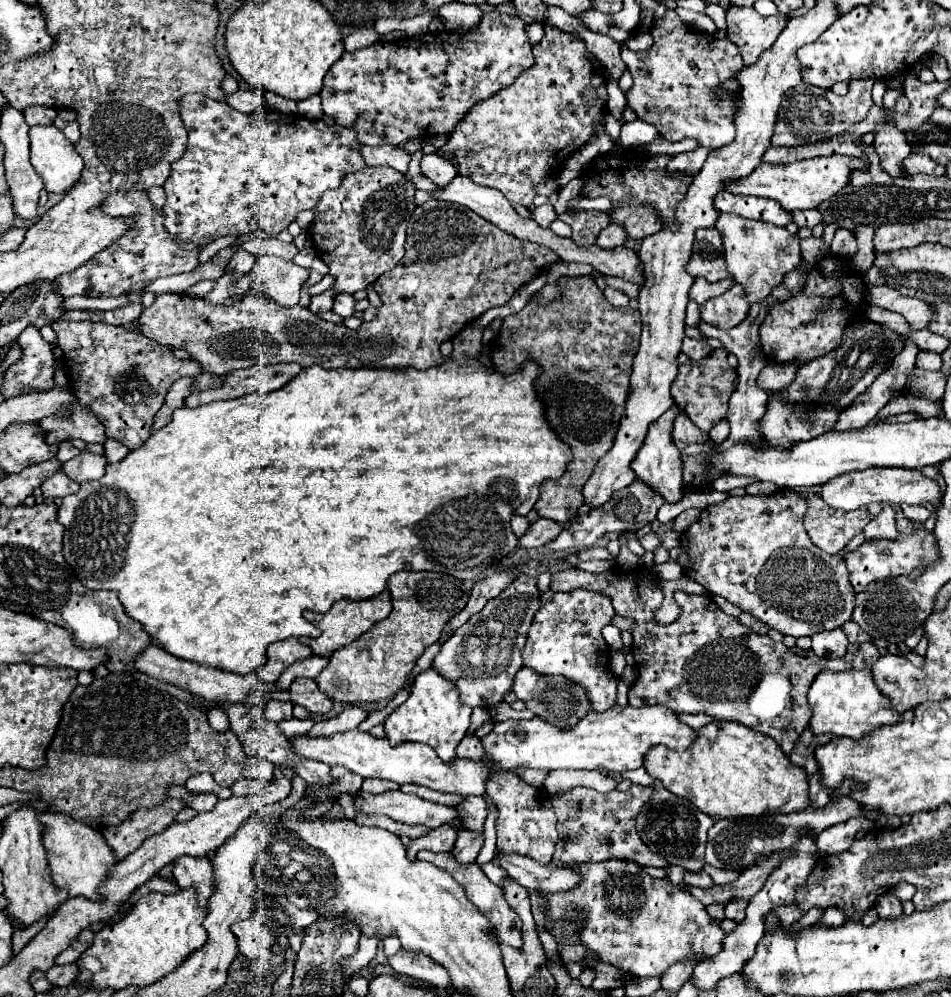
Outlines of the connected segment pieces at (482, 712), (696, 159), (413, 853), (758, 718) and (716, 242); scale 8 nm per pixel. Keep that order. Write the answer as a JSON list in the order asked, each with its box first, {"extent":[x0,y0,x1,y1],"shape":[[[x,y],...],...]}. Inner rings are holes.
[{"extent":[467,708,491,734],"shape":[[[475,708],[475,710],[473,710],[473,716],[471,716],[471,726],[469,726],[467,734],[475,734],[475,730],[477,730],[481,724],[485,724],[489,718],[491,718],[491,716],[489,716],[489,712],[487,712],[485,708]]]},{"extent":[665,148,709,176],"shape":[[[695,148],[695,150],[689,150],[689,152],[681,152],[681,154],[675,154],[669,164],[665,166],[665,172],[667,174],[685,174],[685,176],[695,176],[705,158],[709,154],[709,148]]]},{"extent":[407,824,457,860],"shape":[[[449,824],[439,826],[435,830],[429,830],[427,834],[413,838],[411,844],[407,846],[407,858],[409,860],[417,860],[417,852],[419,850],[429,850],[429,852],[451,852],[453,844],[457,838],[457,830]]]},{"extent":[551,568,879,754],"shape":[[[567,568],[561,572],[555,572],[551,578],[551,590],[553,592],[569,592],[575,588],[589,588],[595,592],[603,592],[613,600],[613,608],[619,616],[631,616],[637,620],[637,626],[633,630],[633,656],[635,666],[639,670],[637,682],[629,688],[629,704],[631,706],[643,706],[643,704],[665,704],[673,708],[677,714],[709,714],[717,720],[733,720],[739,724],[745,724],[757,732],[763,732],[771,736],[785,754],[789,754],[801,736],[801,732],[809,724],[809,706],[807,706],[807,690],[815,676],[821,670],[849,670],[849,668],[871,668],[877,658],[879,650],[871,642],[863,642],[855,646],[855,654],[849,652],[843,658],[837,660],[821,660],[819,656],[813,656],[813,650],[801,650],[801,648],[787,648],[783,642],[773,642],[769,636],[761,636],[751,632],[751,628],[743,626],[737,618],[727,616],[721,612],[721,608],[707,596],[687,594],[687,592],[675,592],[675,602],[683,608],[679,620],[675,620],[669,626],[661,626],[653,622],[653,610],[659,608],[663,602],[663,594],[657,586],[653,586],[651,580],[647,580],[641,572],[623,572],[621,568],[611,568],[601,574],[591,574],[579,568]]]},{"extent":[689,228,731,282],"shape":[[[717,228],[697,230],[695,244],[693,244],[693,256],[689,262],[689,272],[695,278],[703,276],[709,282],[731,278],[731,272],[725,266],[723,236]]]}]

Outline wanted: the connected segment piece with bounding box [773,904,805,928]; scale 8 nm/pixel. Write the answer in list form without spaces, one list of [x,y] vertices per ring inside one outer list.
[[[789,904],[789,906],[779,906],[779,908],[773,908],[773,912],[779,916],[779,922],[781,926],[791,926],[793,922],[797,922],[805,912],[801,912],[801,908],[797,908],[797,904]]]

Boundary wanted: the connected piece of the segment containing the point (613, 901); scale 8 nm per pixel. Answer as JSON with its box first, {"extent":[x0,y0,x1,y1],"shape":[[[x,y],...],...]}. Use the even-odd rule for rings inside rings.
{"extent":[545,860,725,978],"shape":[[[605,860],[605,862],[589,862],[573,866],[583,874],[581,888],[573,892],[559,892],[557,896],[545,894],[549,908],[547,914],[553,918],[563,916],[585,916],[587,926],[581,930],[581,942],[589,946],[601,962],[613,964],[625,972],[631,972],[639,978],[661,976],[671,964],[689,958],[691,954],[703,952],[705,956],[713,956],[721,950],[721,942],[725,938],[721,926],[713,922],[705,910],[705,906],[695,900],[689,892],[683,892],[677,884],[669,880],[659,880],[647,876],[641,866],[627,862],[627,860]]]}

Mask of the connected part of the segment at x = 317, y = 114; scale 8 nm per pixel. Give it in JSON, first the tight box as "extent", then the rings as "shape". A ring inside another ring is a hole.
{"extent":[297,96,323,120],"shape":[[[311,96],[311,98],[303,100],[303,102],[299,102],[299,104],[297,104],[297,112],[299,112],[301,116],[309,118],[309,120],[321,118],[321,116],[323,116],[321,98],[319,98],[319,96]]]}

